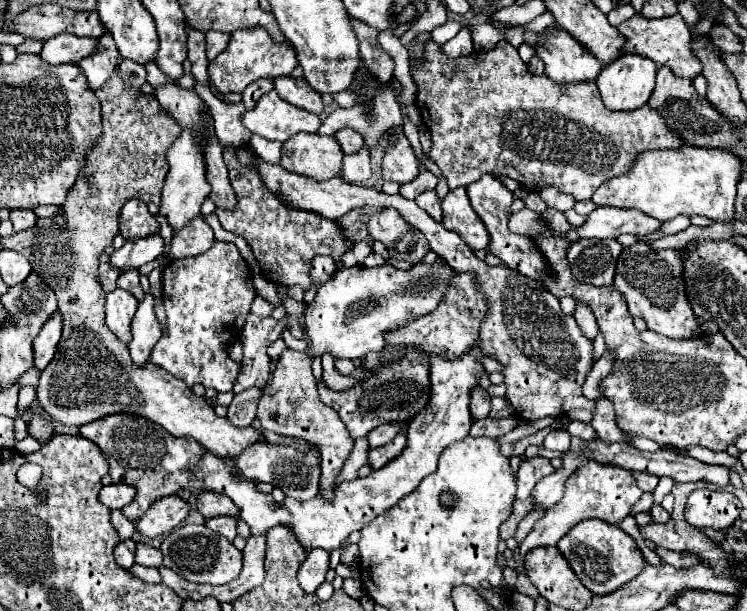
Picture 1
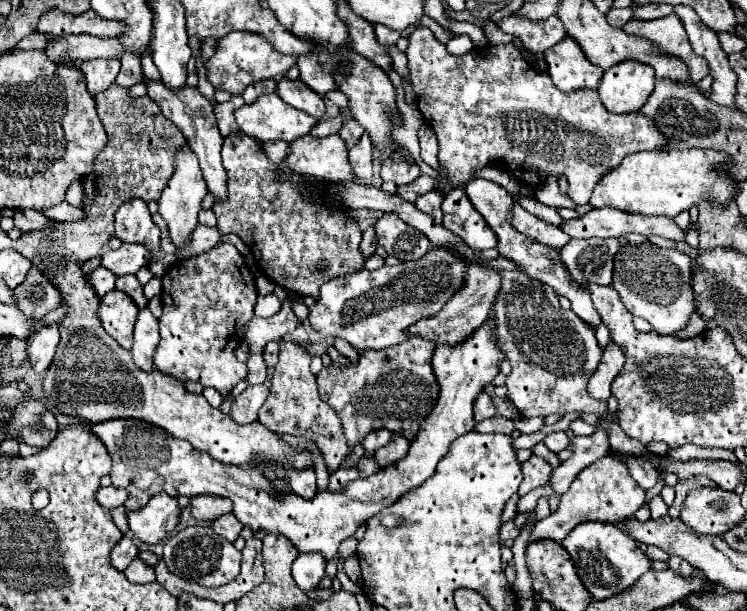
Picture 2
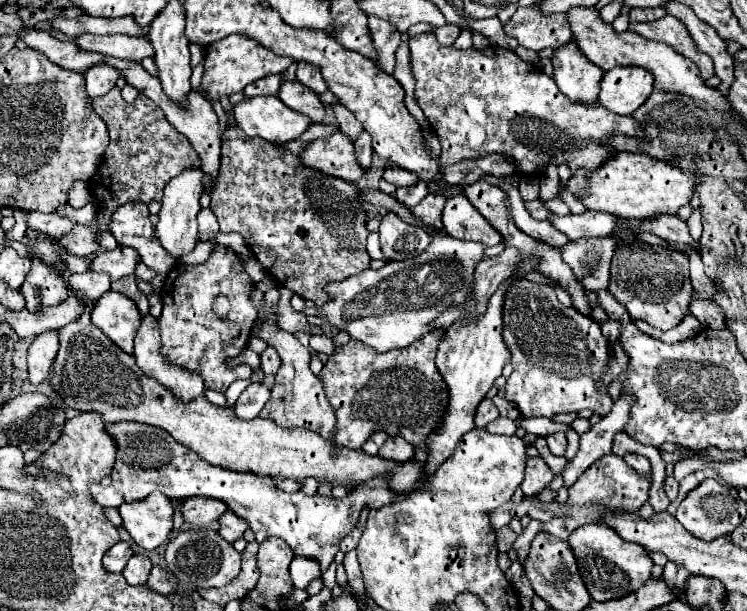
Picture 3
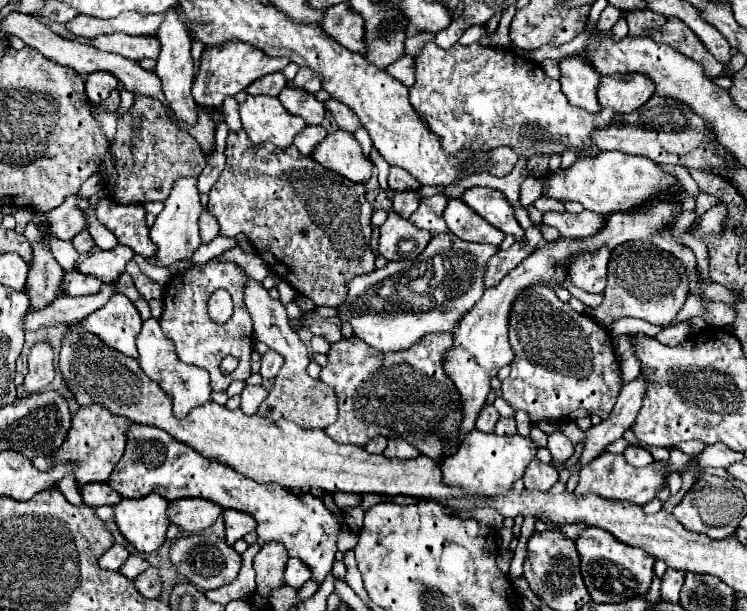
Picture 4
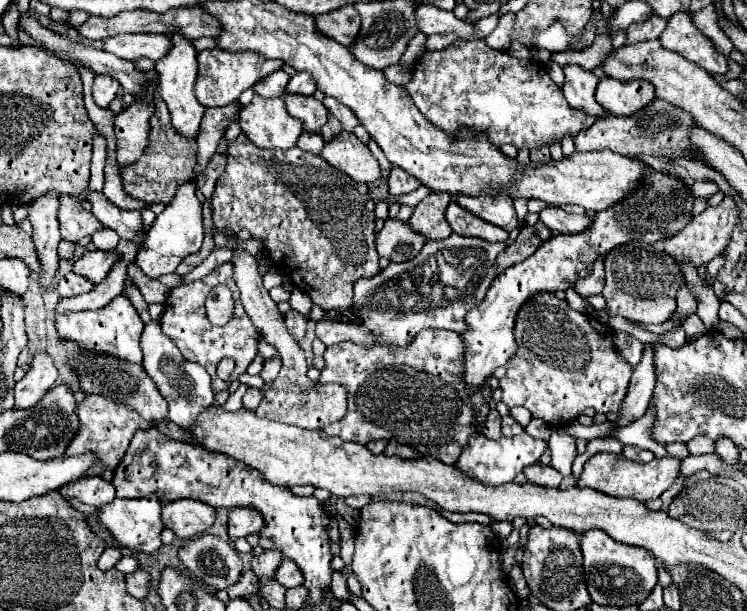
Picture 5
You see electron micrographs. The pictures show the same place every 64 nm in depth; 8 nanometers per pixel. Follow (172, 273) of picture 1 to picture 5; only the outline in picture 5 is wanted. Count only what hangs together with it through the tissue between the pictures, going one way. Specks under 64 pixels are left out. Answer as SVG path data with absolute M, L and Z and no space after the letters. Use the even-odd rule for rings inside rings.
M226 262L224 266L220 266L220 272L218 272L218 278L220 278L218 282L226 284L230 288L236 309L234 310L234 318L228 324L224 324L224 326L210 324L210 320L206 316L206 310L204 310L204 300L206 300L210 288L208 288L208 284L204 280L190 282L190 284L184 284L180 288L174 288L168 294L166 308L164 308L164 314L160 318L162 332L178 346L178 350L182 352L182 356L186 360L190 360L190 362L196 362L196 364L204 366L206 372L212 376L212 390L214 392L228 390L230 382L234 382L242 372L246 372L248 364L258 354L258 342L260 342L260 334L256 334L256 328L254 328L252 320L248 320L248 314L244 312L244 308L240 304L240 292L232 276L230 276L230 272L233 272L233 269L232 271L230 270L230 262ZM222 358L232 358L236 362L232 378L226 380L226 382L216 376L216 364Z

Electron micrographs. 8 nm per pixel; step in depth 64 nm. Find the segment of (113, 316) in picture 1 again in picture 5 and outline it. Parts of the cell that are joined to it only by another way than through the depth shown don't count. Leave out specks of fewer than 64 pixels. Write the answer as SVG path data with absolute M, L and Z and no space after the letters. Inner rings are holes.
M116 296L110 304L104 308L98 308L96 312L68 312L68 314L56 314L54 318L56 330L62 338L68 338L78 344L84 352L96 352L96 354L108 354L116 356L124 362L132 362L142 366L142 352L140 352L140 336L144 330L144 324L132 308L130 300L126 296Z

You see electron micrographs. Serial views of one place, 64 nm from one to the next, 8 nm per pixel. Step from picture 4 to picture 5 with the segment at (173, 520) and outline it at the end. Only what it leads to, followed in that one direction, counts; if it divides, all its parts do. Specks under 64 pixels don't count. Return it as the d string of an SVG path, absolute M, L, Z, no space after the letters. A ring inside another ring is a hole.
M174 500L162 506L162 522L176 534L176 538L190 540L212 526L216 518L214 512L214 508L196 500Z

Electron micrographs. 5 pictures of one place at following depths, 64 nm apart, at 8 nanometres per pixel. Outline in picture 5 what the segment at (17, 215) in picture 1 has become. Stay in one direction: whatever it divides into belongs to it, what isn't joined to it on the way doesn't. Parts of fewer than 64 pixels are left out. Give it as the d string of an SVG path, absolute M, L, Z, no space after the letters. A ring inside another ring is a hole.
M66 196L62 198L58 220L60 220L60 234L62 234L62 238L70 240L70 242L76 242L80 238L92 236L98 230L104 230L104 226L96 220L96 216L92 212L82 210L78 200L72 202Z

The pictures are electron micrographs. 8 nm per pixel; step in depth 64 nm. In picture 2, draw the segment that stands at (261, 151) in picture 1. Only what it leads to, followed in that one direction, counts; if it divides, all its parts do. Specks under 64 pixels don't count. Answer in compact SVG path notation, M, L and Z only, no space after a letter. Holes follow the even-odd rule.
M284 141L260 142L260 146L272 162L279 164L287 155L288 143Z

